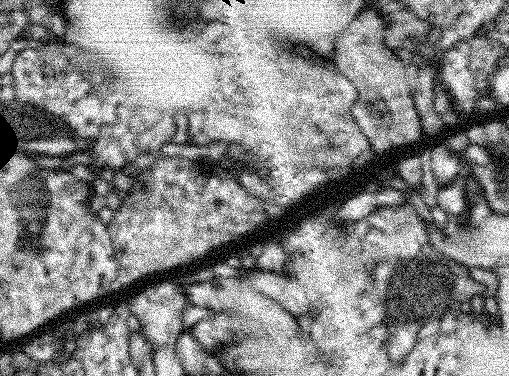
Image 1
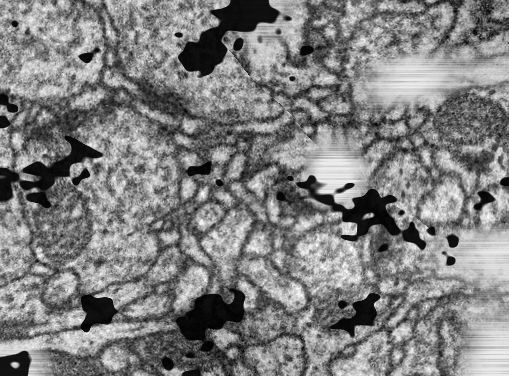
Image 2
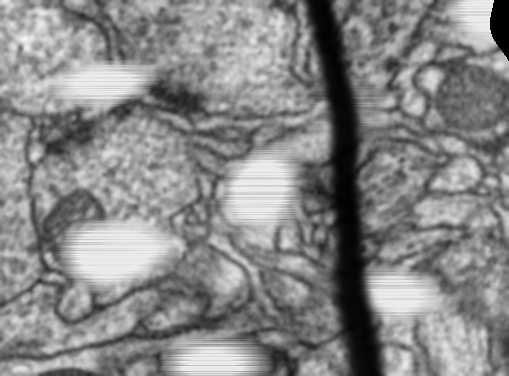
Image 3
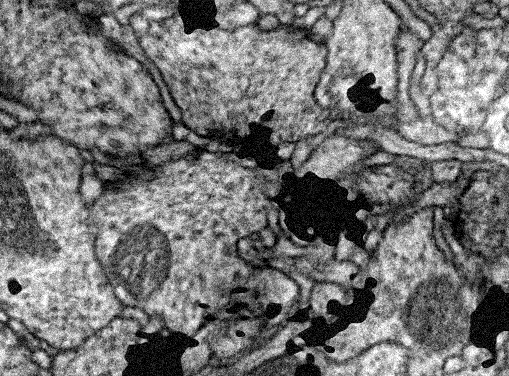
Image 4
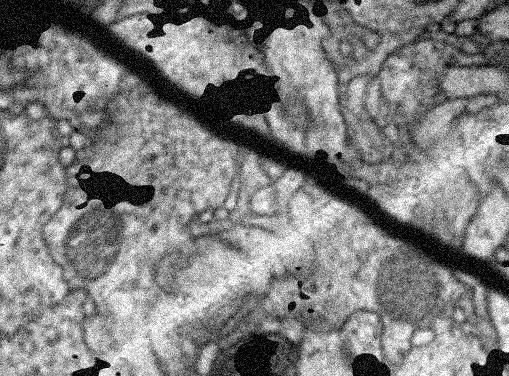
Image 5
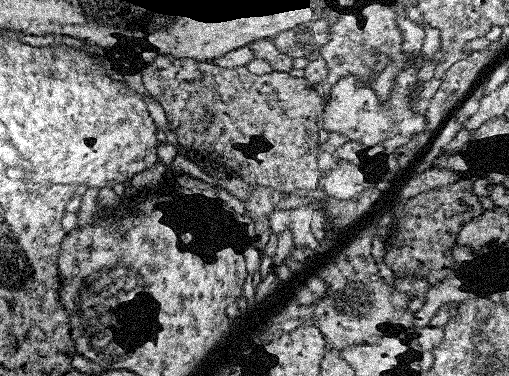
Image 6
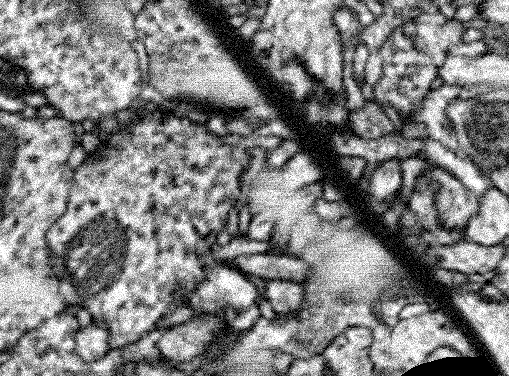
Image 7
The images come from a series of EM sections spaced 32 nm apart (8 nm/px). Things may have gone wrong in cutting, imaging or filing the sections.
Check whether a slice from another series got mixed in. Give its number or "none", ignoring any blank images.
none

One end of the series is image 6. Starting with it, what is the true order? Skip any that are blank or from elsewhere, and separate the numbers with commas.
6, 2, 3, 4, 7, 5, 1

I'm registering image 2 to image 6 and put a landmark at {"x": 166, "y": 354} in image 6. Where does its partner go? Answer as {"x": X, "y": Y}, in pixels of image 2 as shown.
{"x": 101, "y": 252}

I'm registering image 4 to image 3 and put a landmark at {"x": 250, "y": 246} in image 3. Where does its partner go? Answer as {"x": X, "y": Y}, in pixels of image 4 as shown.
{"x": 311, "y": 263}

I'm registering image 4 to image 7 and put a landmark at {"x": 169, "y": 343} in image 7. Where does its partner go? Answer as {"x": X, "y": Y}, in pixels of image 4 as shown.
{"x": 214, "y": 339}

